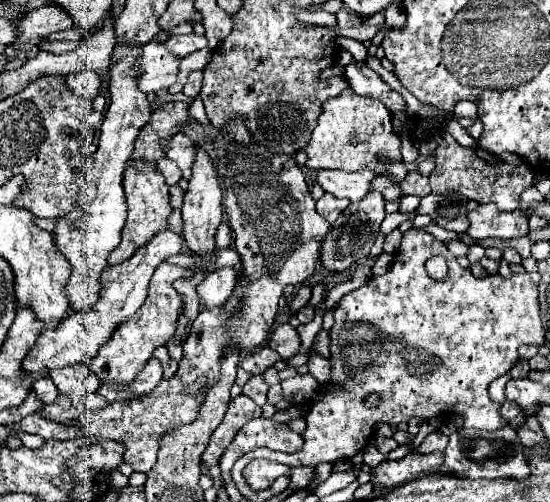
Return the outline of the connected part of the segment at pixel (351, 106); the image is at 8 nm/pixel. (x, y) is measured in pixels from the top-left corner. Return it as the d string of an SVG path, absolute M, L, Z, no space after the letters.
M346 87L338 97L330 97L322 103L318 125L312 131L312 139L306 145L306 167L310 169L340 169L340 171L362 171L370 169L378 175L402 181L408 169L400 155L400 139L392 133L392 117L382 103L366 95L354 95L352 87Z

